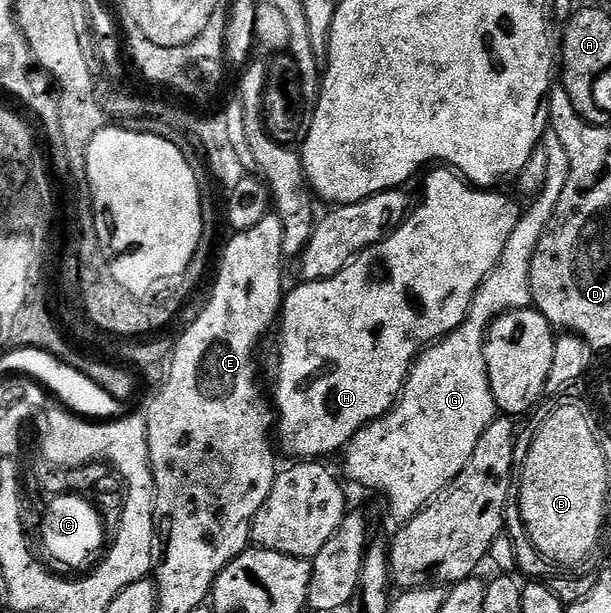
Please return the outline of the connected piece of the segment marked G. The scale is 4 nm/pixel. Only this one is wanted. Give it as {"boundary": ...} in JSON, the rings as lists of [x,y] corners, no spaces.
{"boundary":[[[545,129],[542,144],[547,153],[545,186],[521,213],[506,248],[496,267],[486,276],[468,309],[466,320],[454,332],[432,343],[415,362],[404,382],[404,391],[396,399],[392,411],[363,426],[342,451],[343,477],[361,482],[368,490],[377,490],[388,501],[388,514],[397,527],[404,526],[451,484],[466,467],[478,440],[498,417],[494,392],[486,368],[484,342],[495,318],[512,310],[532,306],[530,262],[534,248],[558,208],[566,176],[570,176],[570,160],[562,148],[561,131]]]}

